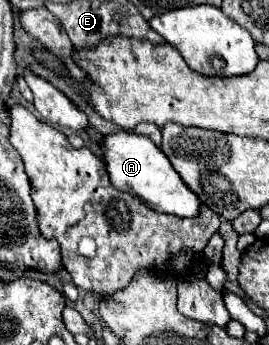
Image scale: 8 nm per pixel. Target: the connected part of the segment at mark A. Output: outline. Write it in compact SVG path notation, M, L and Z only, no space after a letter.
M121 130L117 134L105 136L101 150L103 150L103 162L107 168L109 180L115 188L141 198L147 206L155 208L157 212L165 212L173 216L199 214L199 206L201 206L199 198L183 184L181 176L173 170L171 162L161 152L161 148L157 148L147 136Z

